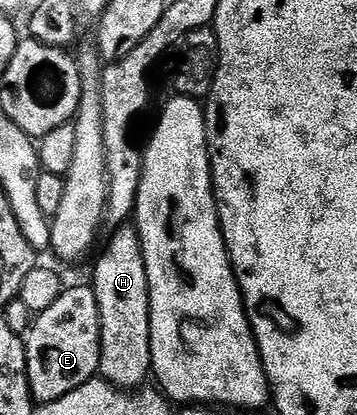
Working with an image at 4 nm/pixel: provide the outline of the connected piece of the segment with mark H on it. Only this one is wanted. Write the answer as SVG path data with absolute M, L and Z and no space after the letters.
M135 226L115 228L108 248L100 255L92 271L90 286L98 297L100 314L99 378L121 389L140 389L152 375L150 357L150 281L142 257L140 234Z

